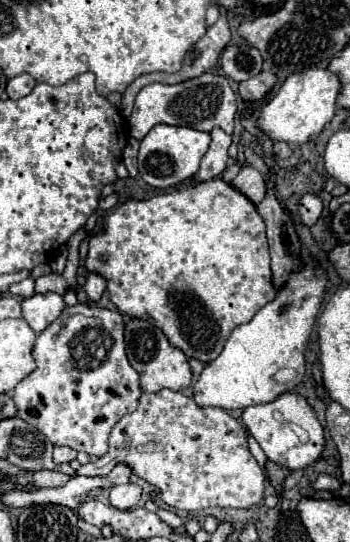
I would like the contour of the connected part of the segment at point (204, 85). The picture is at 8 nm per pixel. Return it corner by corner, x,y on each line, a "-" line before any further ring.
211,72
201,74
199,78
181,82
181,84
149,84
141,88
135,100
133,114
129,118
129,130
131,136
141,140
153,126
157,124
171,124
171,126
189,126
195,130
211,132
211,128
219,126
227,134
233,132
233,120
235,120
237,104
235,94
227,82
225,76
215,76

